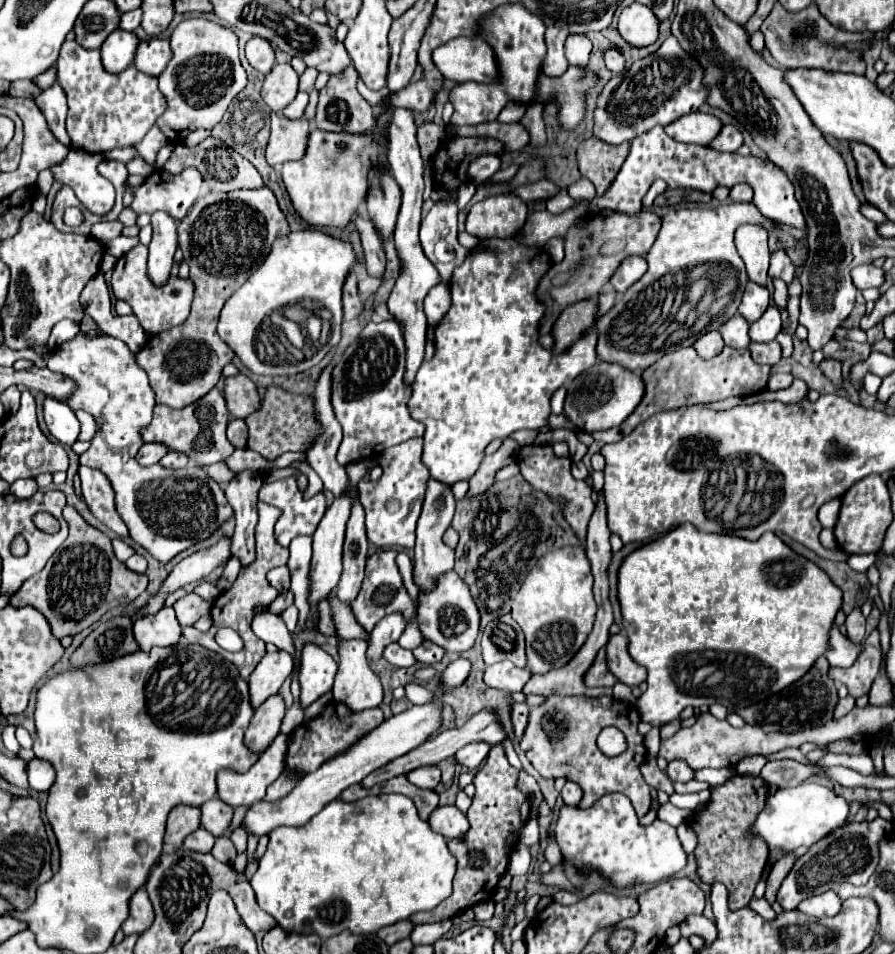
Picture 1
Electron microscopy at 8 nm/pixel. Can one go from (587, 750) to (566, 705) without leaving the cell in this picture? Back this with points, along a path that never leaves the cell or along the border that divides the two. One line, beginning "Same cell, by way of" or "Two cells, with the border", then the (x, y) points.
Same cell, by way of (574, 731)

